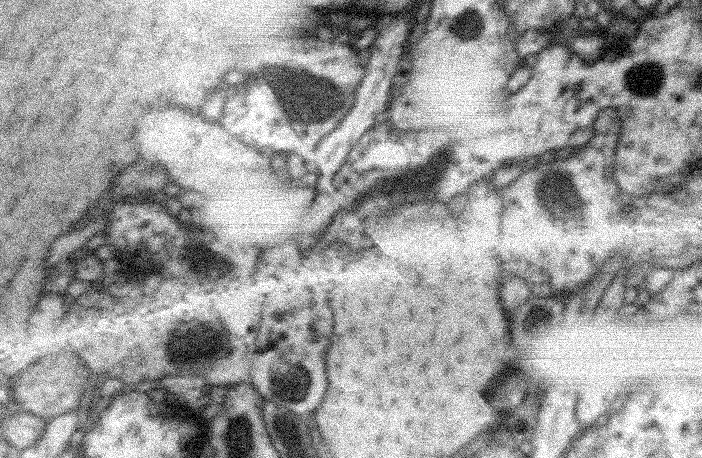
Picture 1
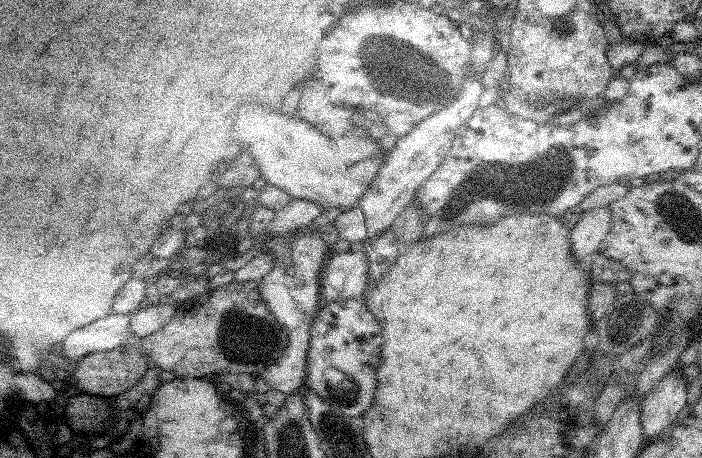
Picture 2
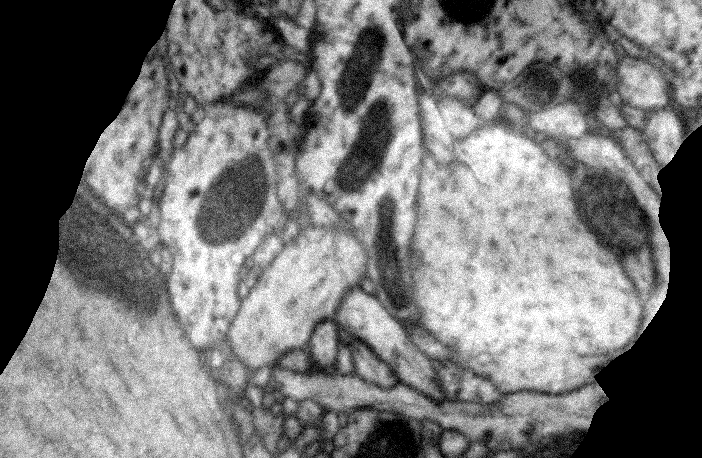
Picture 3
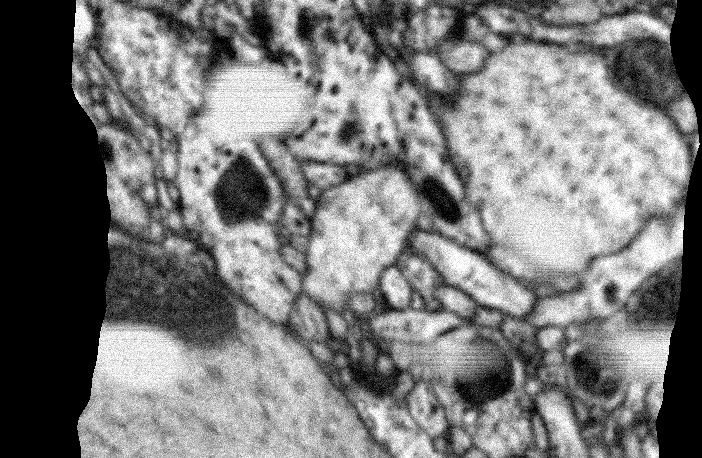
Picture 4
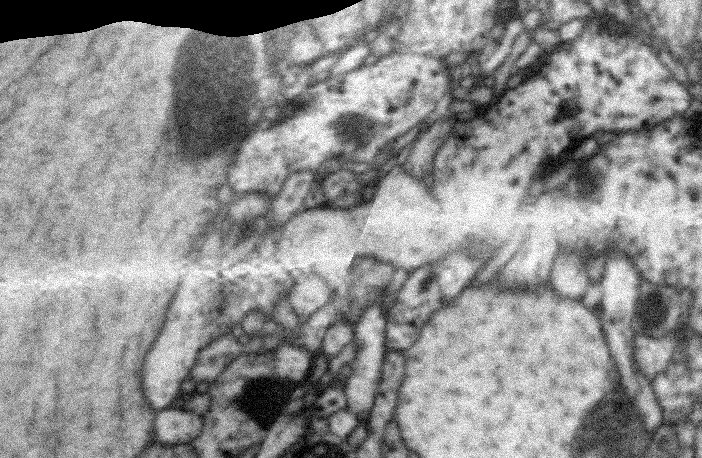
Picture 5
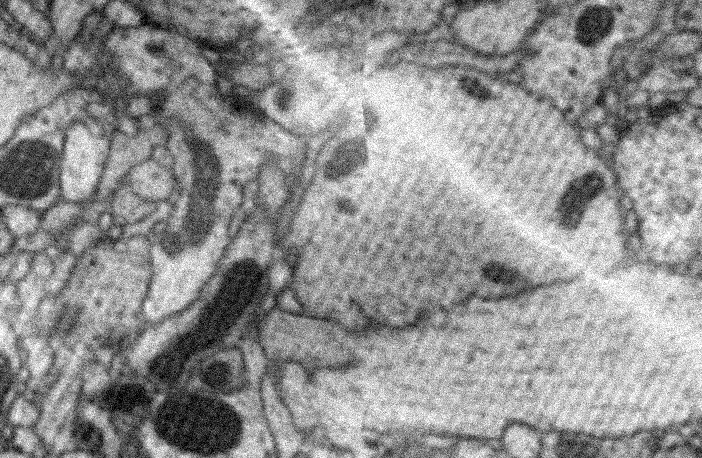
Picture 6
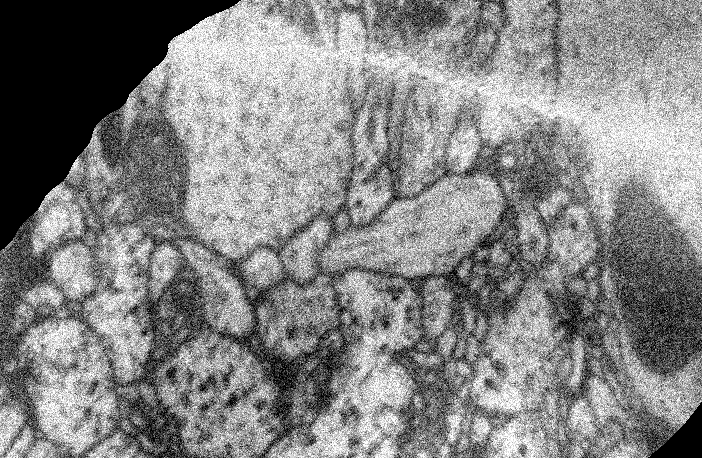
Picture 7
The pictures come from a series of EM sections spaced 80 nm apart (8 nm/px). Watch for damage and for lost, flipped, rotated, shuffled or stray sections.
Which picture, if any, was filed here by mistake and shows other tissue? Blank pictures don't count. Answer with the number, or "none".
6

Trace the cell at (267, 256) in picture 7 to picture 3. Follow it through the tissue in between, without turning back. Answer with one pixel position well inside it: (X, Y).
(457, 119)

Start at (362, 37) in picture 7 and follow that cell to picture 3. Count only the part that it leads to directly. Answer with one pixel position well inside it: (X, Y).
(361, 313)

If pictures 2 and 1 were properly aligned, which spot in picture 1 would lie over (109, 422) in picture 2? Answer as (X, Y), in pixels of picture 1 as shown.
(56, 443)

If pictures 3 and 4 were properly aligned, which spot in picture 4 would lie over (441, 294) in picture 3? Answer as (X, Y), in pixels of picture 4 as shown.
(484, 190)

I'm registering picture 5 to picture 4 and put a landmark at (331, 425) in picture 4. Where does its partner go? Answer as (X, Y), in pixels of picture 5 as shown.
(149, 251)

